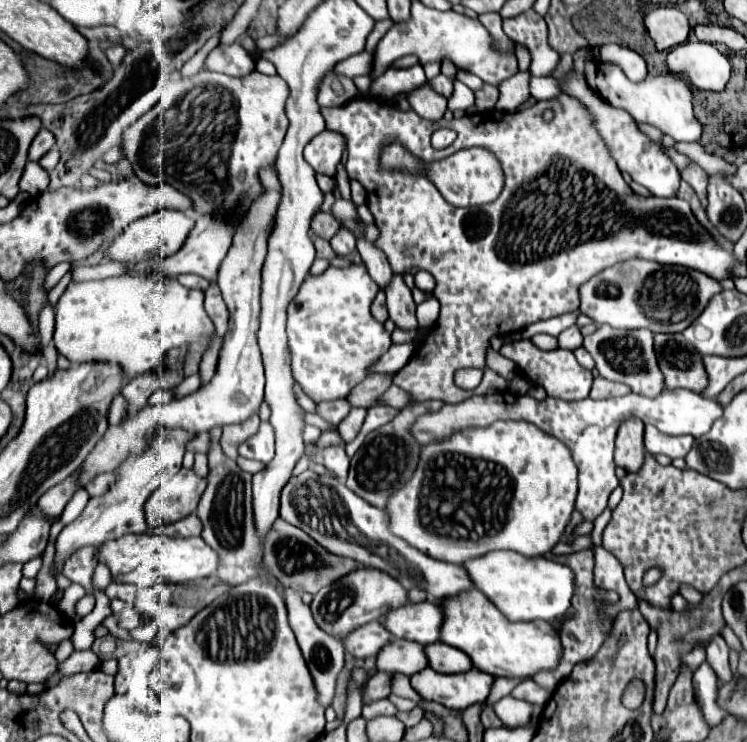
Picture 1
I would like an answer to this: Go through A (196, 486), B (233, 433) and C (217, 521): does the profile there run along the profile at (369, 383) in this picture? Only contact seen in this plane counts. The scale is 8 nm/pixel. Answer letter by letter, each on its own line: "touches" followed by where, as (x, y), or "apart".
A: apart
B: apart
C: apart

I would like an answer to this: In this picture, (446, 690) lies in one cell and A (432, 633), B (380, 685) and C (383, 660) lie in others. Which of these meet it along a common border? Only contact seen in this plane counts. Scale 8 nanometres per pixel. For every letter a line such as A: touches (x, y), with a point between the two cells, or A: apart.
A: apart
B: apart
C: touches (419, 670)

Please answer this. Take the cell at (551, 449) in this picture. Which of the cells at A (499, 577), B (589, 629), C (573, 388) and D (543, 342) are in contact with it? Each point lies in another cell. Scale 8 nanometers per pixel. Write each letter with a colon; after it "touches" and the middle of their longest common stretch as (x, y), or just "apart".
A: touches (502, 549)
B: touches (566, 525)
C: apart
D: apart

